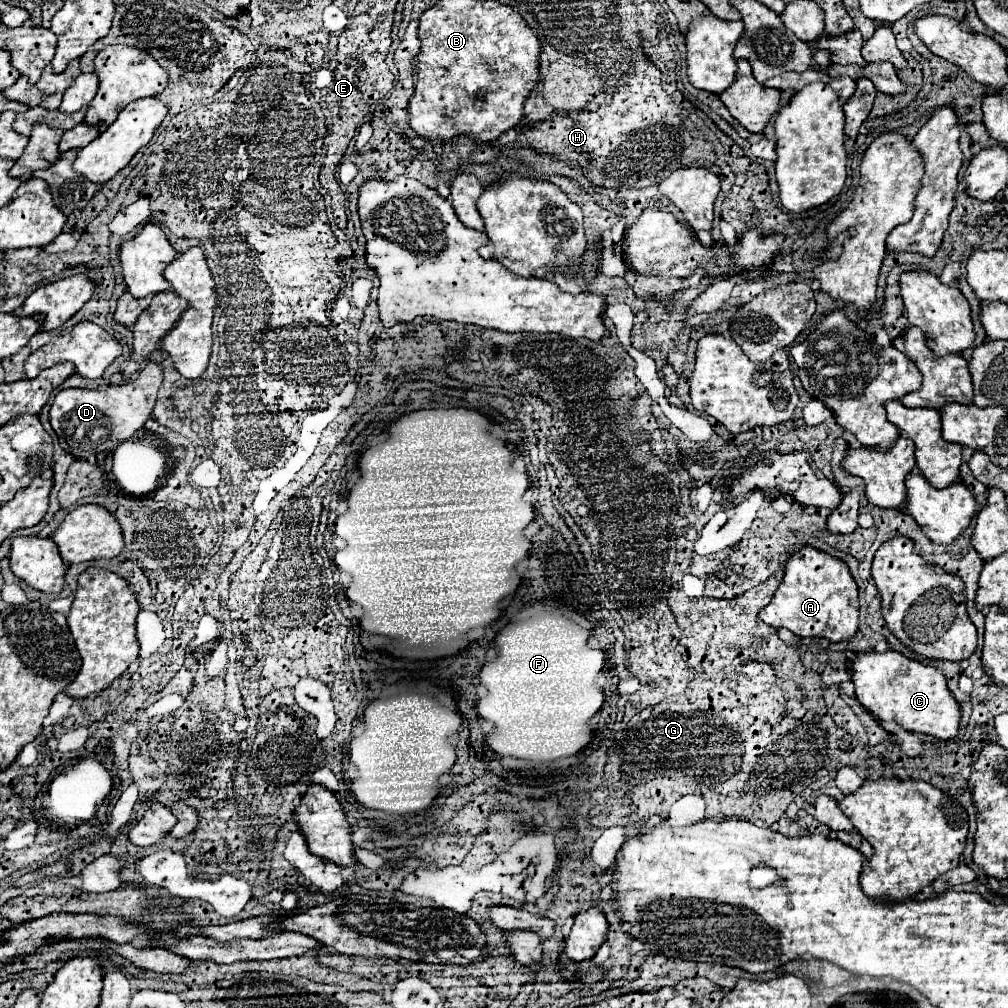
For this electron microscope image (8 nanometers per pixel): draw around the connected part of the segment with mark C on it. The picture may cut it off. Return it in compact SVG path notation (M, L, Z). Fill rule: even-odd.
M871 650L857 654L851 680L855 684L855 698L877 720L897 722L909 732L927 734L939 740L951 740L957 736L961 718L959 704L947 688L945 676L937 668L905 658L895 650L887 650L883 654Z

